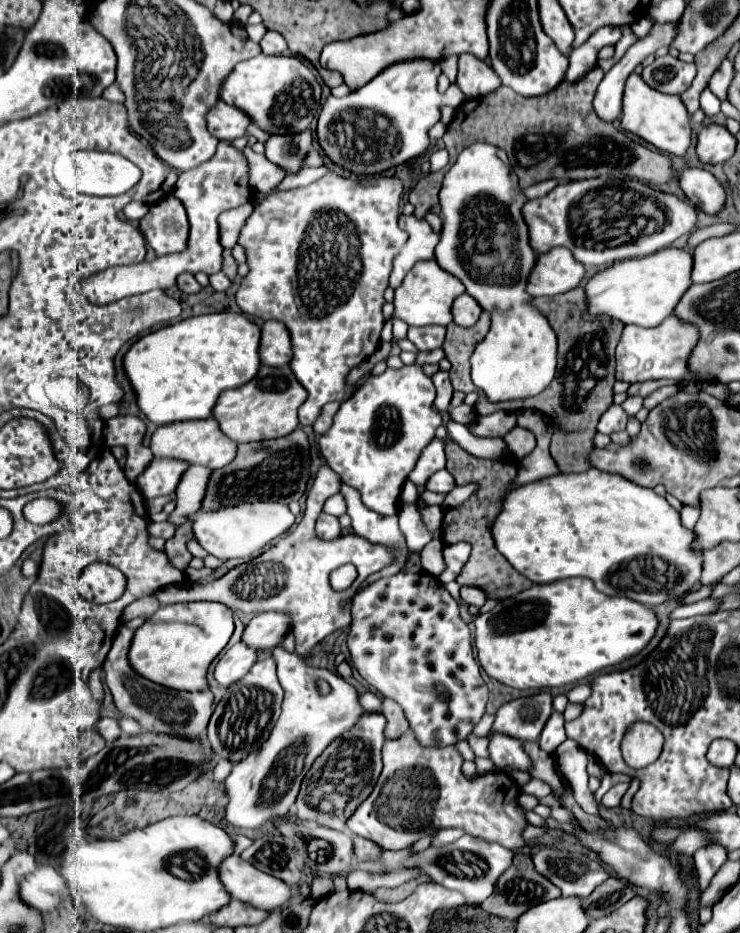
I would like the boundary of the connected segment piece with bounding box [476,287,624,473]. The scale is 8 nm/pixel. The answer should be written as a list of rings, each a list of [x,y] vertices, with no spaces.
[[[576,287],[568,293],[554,295],[554,297],[536,297],[532,301],[540,311],[546,313],[550,325],[558,337],[558,369],[554,381],[536,397],[518,399],[518,401],[500,401],[492,403],[486,397],[480,397],[476,403],[478,415],[490,415],[494,411],[520,411],[520,409],[534,409],[544,413],[546,417],[554,419],[556,433],[550,445],[550,453],[562,473],[570,471],[586,471],[590,469],[586,453],[592,449],[592,437],[596,433],[596,423],[600,415],[612,405],[614,399],[614,383],[616,383],[616,345],[622,337],[624,323],[598,315],[592,319],[588,315],[588,297],[584,287]]]

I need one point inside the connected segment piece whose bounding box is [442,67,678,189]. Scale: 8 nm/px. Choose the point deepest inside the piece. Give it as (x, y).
(555, 136)

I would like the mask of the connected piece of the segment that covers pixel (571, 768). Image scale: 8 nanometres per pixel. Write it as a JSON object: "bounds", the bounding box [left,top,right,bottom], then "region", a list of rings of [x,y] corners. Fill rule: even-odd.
{"bounds":[556,739,598,815],"region":[[[566,739],[556,749],[556,767],[558,775],[570,785],[578,805],[590,813],[598,815],[598,805],[592,799],[592,791],[588,789],[588,773],[586,773],[586,751],[574,741]]]}

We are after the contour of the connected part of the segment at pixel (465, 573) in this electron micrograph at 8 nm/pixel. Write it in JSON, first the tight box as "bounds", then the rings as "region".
{"bounds":[444,441,532,599],"region":[[[448,441],[446,443],[446,471],[452,473],[452,477],[456,479],[456,485],[468,485],[468,483],[476,483],[478,491],[472,493],[468,497],[468,501],[464,501],[464,505],[456,507],[456,509],[448,509],[444,515],[444,541],[446,543],[456,543],[456,541],[468,541],[472,545],[472,555],[468,559],[468,563],[464,565],[462,573],[458,575],[458,583],[460,585],[476,585],[482,587],[486,591],[488,597],[498,597],[498,599],[506,599],[512,597],[524,589],[528,589],[532,585],[532,581],[524,575],[520,575],[494,547],[492,541],[492,523],[496,519],[496,515],[502,509],[502,499],[508,493],[508,485],[512,483],[512,479],[516,477],[516,467],[512,467],[508,461],[486,461],[486,459],[476,459],[472,455],[468,455],[464,449],[460,449],[458,443]]]}

